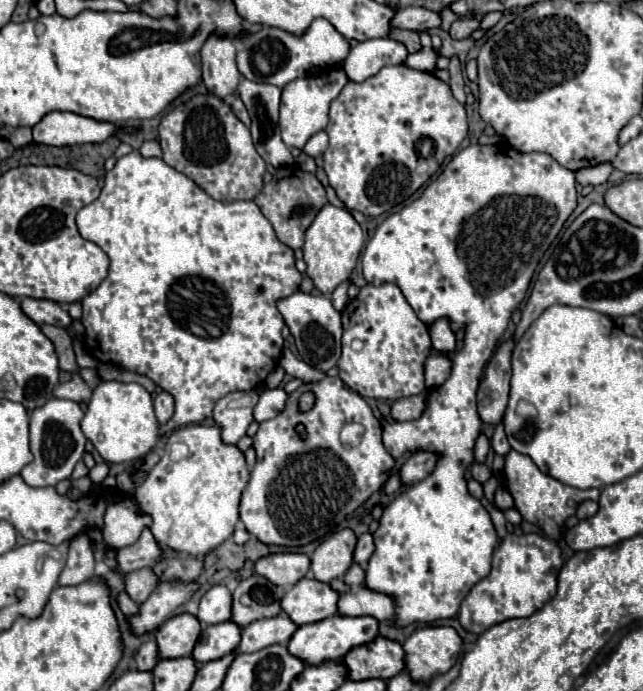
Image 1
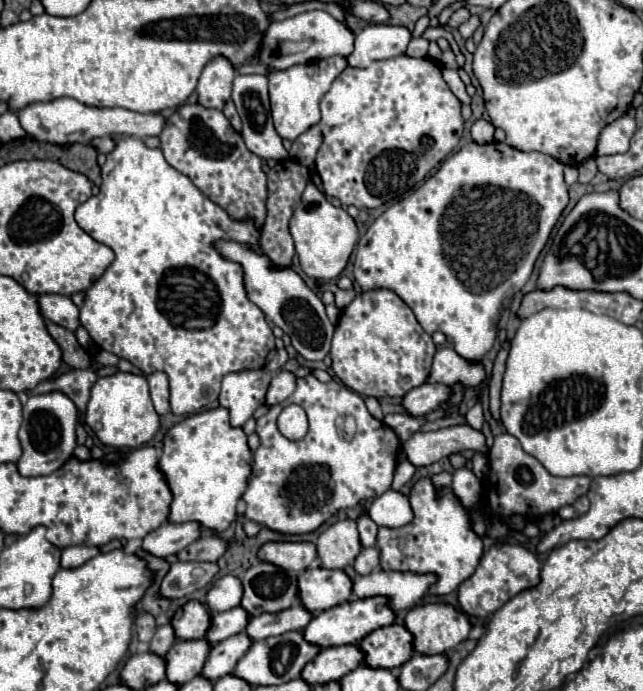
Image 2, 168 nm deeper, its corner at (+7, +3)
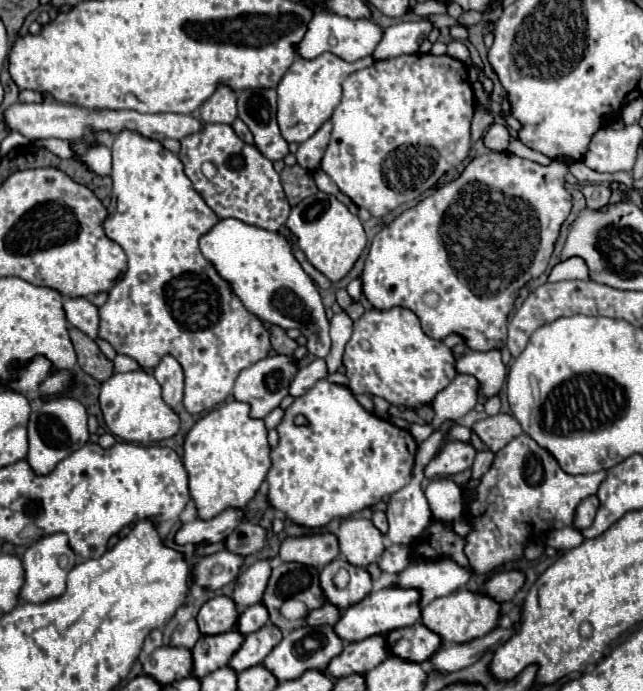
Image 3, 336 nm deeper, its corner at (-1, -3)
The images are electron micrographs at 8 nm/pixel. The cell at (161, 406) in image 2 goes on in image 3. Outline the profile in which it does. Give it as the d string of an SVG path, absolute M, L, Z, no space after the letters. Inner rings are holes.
M164 356L164 360L154 368L154 378L162 386L164 402L170 408L176 408L182 402L182 392L184 392L184 374L176 358Z

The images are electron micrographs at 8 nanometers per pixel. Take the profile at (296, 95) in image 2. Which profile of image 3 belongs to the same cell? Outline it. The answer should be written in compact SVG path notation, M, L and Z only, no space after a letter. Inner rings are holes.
M330 52L314 58L314 60L302 60L296 58L292 66L284 72L282 80L278 82L277 91L277 122L280 124L280 132L286 142L302 144L306 142L326 120L330 120L332 110L338 106L342 98L342 82L356 70L362 70L370 66L374 60L362 58L356 62L346 62Z

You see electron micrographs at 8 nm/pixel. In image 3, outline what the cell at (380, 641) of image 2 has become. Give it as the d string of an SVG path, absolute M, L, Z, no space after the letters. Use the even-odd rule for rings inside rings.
M412 624L386 634L388 652L406 662L424 662L440 646L440 636L422 624Z

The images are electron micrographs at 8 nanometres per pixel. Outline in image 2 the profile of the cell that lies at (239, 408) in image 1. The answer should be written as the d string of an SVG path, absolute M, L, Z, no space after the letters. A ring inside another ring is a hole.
M268 368L230 372L222 378L220 404L230 410L230 424L244 426L258 406L266 400L272 374Z

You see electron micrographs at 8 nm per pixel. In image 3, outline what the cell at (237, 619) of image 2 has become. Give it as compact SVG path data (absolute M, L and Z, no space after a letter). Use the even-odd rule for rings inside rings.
M258 602L258 604L254 604L254 606L240 612L238 622L236 622L236 630L242 636L248 636L248 634L260 630L266 622L268 622L268 610L266 610L264 604Z

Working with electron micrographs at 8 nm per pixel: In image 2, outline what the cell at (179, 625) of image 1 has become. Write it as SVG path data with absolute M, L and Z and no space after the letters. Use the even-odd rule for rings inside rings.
M198 600L186 602L172 618L172 626L176 630L176 636L182 640L198 640L204 638L210 628L212 614L206 608L206 604Z

